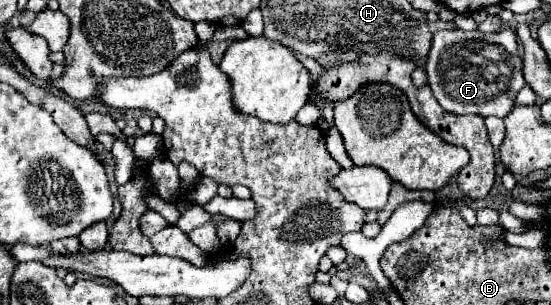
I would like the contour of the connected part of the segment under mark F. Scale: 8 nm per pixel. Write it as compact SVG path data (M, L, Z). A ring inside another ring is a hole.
M461 29L439 31L433 35L433 43L425 61L425 71L433 95L445 111L455 115L481 115L481 117L495 115L501 119L513 109L515 95L525 85L521 69L523 61L517 51L515 33L511 29L503 29L497 33L479 33L479 31L461 31Z

